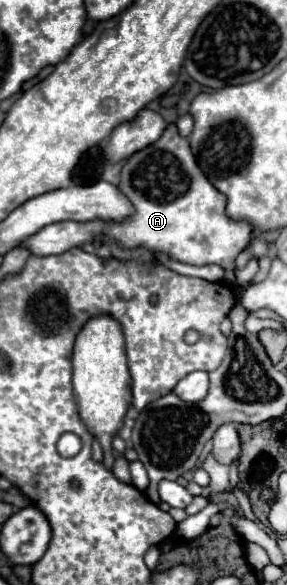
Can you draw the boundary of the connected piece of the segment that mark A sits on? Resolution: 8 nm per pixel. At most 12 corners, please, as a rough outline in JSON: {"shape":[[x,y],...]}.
{"shape":[[176,125],[134,153],[122,223],[62,221],[18,243],[36,257],[104,233],[234,271],[250,221],[200,171]]}

